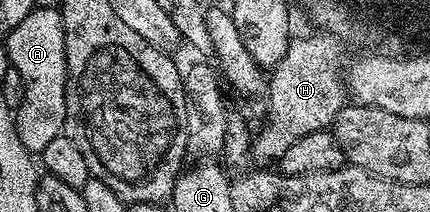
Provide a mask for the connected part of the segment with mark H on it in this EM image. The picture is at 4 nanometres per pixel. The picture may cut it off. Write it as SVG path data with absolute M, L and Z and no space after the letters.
M323 31L314 36L318 37L295 36L269 74L264 94L266 122L258 138L252 141L253 156L270 161L266 163L277 162L284 151L296 143L296 139L304 139L304 135L312 131L329 130L338 112L347 104L347 86L343 74L338 74L342 65L342 49L338 46L337 36Z

